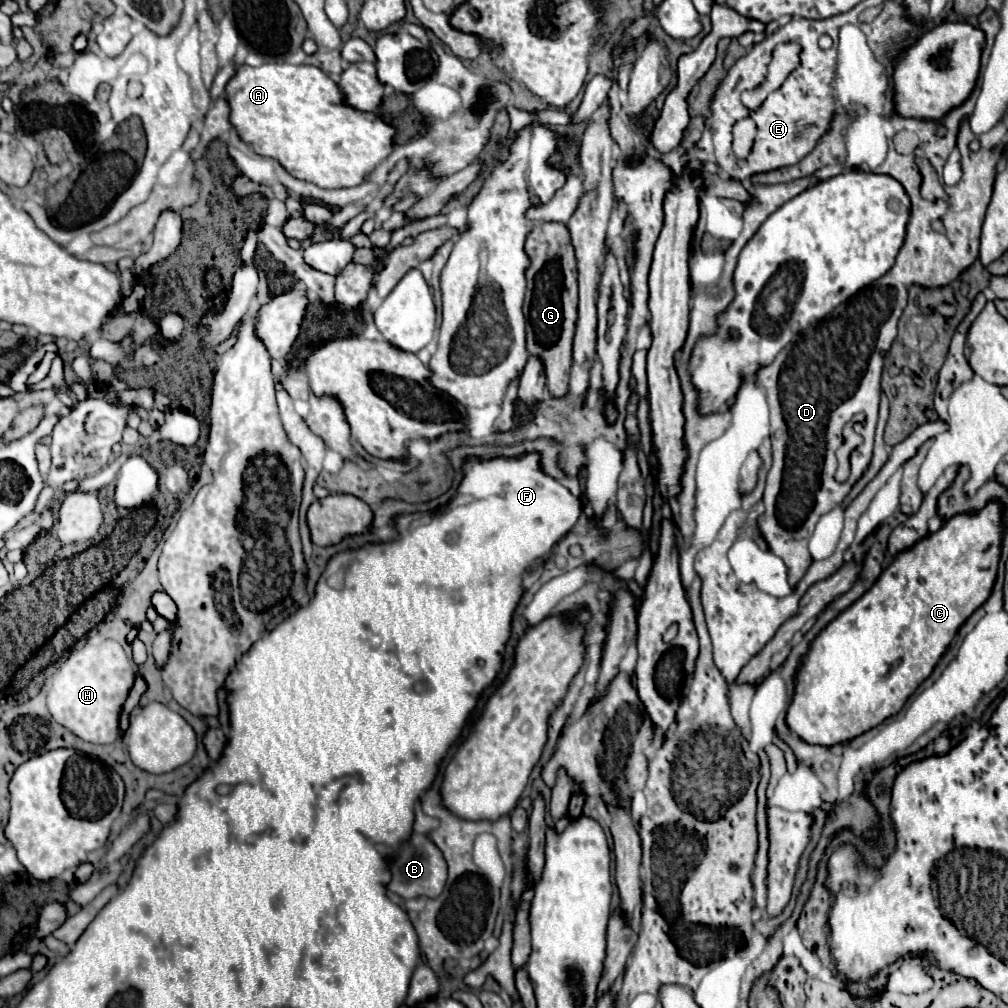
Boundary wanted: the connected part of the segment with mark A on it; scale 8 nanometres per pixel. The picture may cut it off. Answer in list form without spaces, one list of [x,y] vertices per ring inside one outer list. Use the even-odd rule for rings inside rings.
[[[268,62],[262,66],[240,66],[226,86],[230,122],[240,138],[260,156],[276,158],[294,178],[312,182],[320,188],[350,188],[372,176],[376,166],[394,152],[394,126],[386,124],[376,112],[360,112],[344,102],[338,84],[316,66],[294,66],[288,62]]]

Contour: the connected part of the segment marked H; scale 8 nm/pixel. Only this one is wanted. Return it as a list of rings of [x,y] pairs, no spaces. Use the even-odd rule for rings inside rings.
[[[114,640],[72,650],[52,680],[48,710],[58,724],[74,732],[78,738],[92,744],[112,744],[120,734],[120,710],[128,698],[134,678],[136,672],[132,662],[124,648]]]

